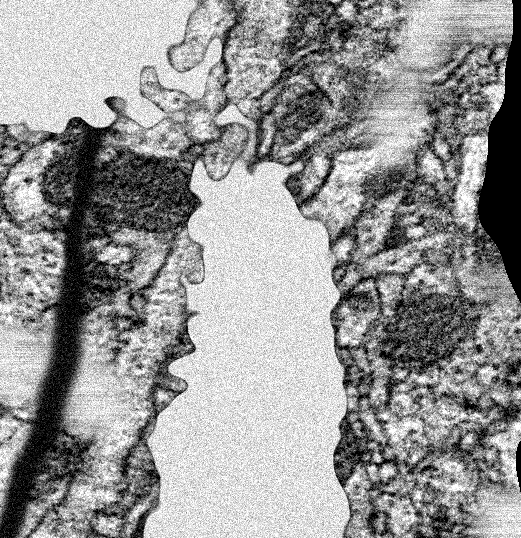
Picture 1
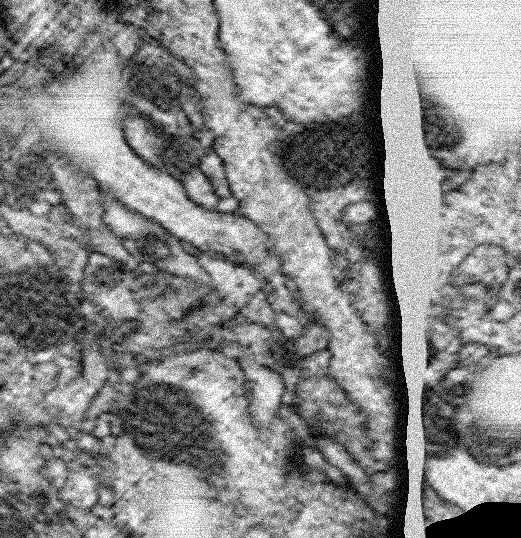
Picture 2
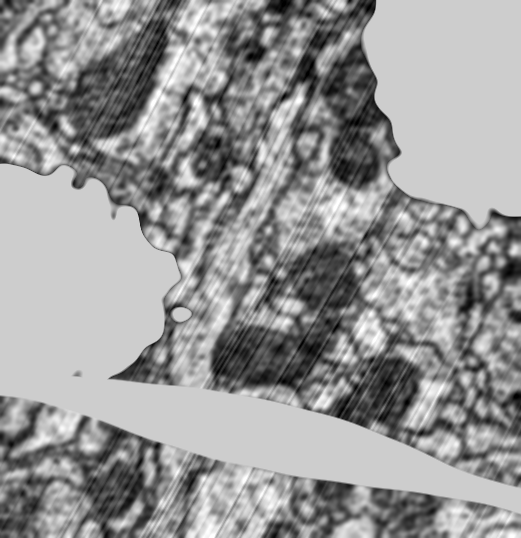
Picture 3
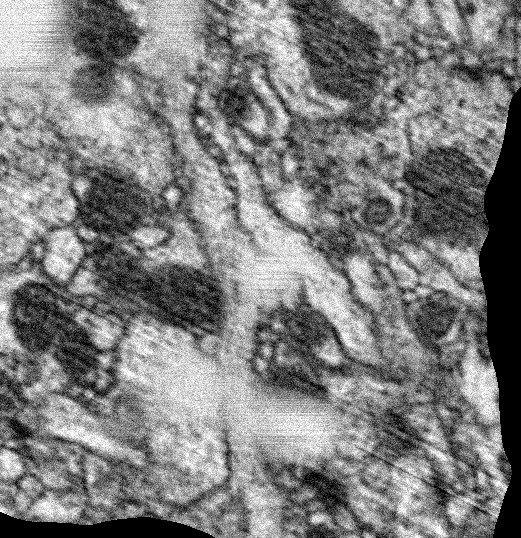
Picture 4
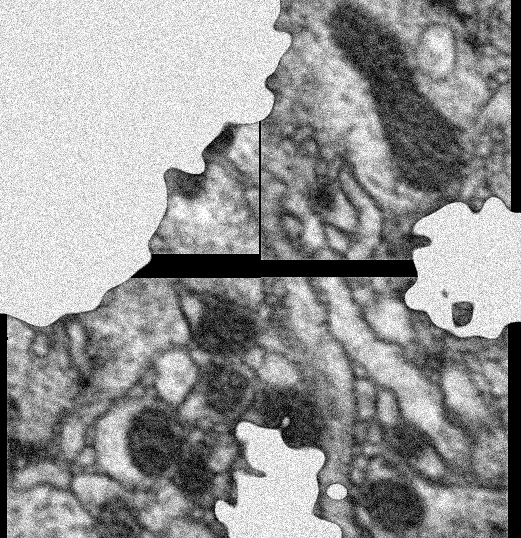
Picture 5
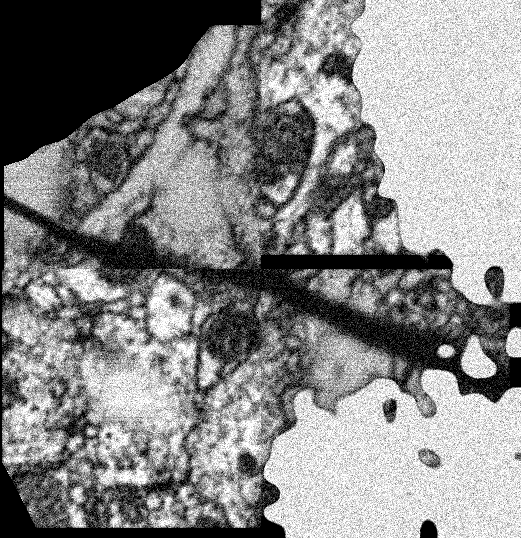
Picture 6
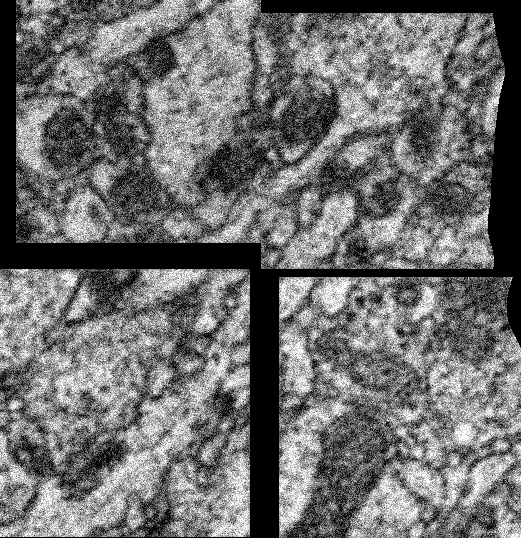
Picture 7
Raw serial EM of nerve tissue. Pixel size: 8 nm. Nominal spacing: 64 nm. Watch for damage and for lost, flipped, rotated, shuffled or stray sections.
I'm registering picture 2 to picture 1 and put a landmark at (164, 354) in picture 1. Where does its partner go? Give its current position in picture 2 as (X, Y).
(316, 318)

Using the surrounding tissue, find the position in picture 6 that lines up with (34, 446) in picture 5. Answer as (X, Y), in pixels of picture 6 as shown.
(7, 305)

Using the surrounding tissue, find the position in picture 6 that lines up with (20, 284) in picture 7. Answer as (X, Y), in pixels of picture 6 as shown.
(145, 371)

